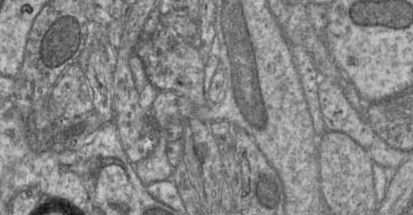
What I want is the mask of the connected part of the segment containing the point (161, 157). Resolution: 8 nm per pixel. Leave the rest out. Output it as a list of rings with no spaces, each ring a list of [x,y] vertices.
[[[161,131],[161,136],[154,150],[134,165],[138,177],[145,186],[156,181],[172,179],[174,168],[167,158],[168,142],[165,132]]]

